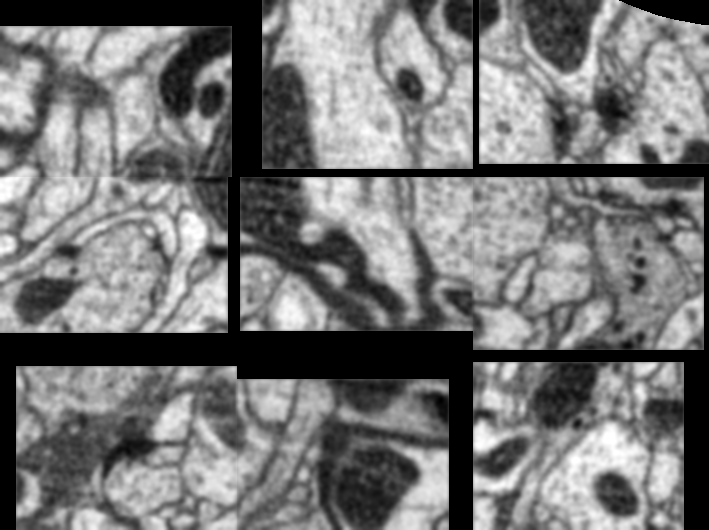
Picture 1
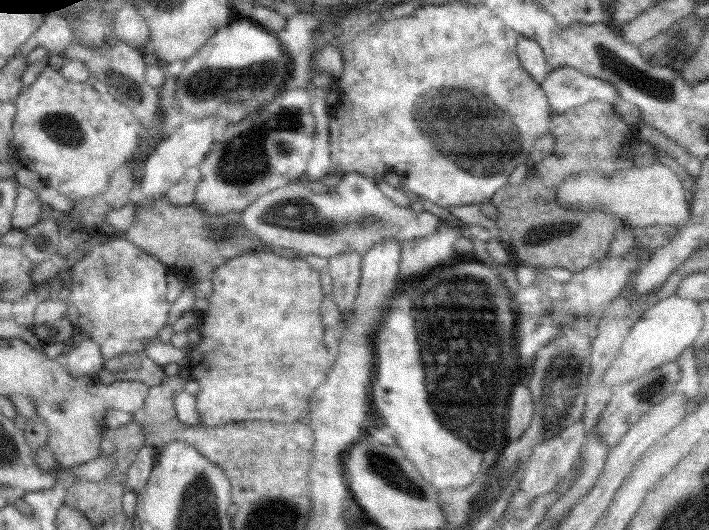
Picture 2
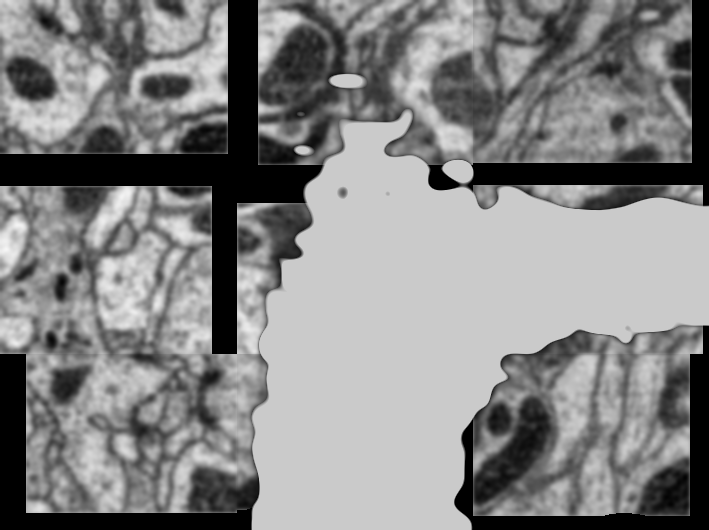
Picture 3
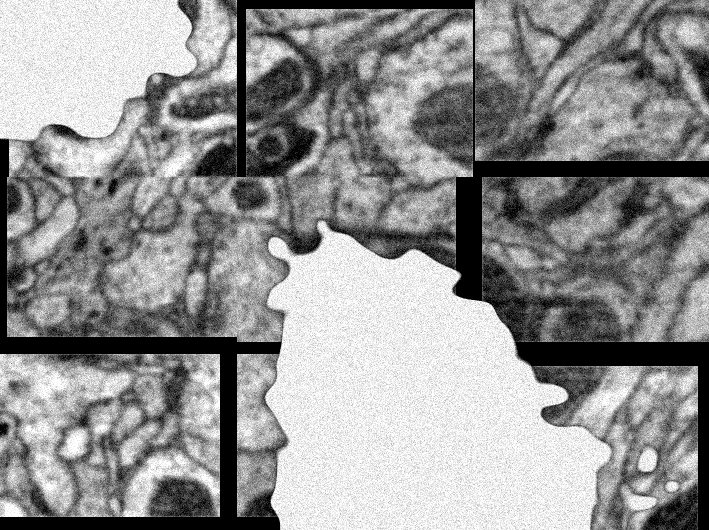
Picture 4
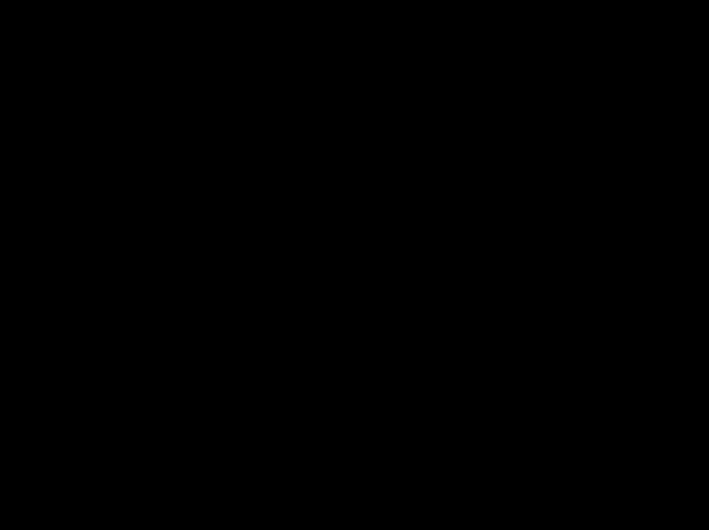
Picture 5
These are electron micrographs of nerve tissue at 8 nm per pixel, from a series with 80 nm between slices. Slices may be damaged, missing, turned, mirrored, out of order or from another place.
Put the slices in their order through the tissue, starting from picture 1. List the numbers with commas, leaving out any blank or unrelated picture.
1, 3, 4, 2

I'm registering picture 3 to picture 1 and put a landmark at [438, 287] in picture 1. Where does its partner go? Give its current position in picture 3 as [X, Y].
[249, 249]

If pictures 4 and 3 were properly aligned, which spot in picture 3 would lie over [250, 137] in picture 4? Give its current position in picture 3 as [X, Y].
[267, 119]

